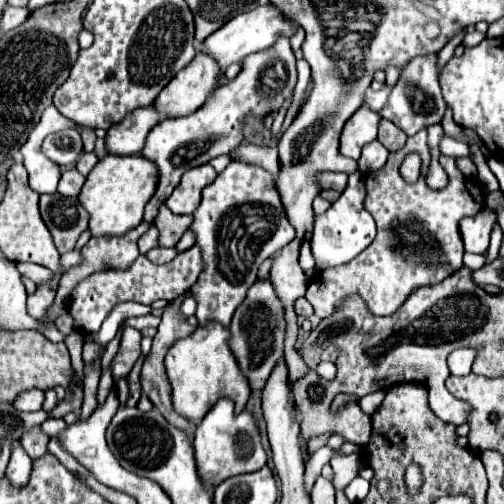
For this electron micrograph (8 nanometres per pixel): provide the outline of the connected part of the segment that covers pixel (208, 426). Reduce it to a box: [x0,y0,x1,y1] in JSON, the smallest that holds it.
[194,398,268,486]

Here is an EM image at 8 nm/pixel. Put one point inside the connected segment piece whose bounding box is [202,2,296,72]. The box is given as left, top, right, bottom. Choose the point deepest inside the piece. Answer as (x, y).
(256, 30)

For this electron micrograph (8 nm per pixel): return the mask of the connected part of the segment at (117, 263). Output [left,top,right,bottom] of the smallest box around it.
[46,224,150,320]

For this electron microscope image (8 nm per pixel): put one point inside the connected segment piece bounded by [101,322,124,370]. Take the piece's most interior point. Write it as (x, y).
(112, 347)

